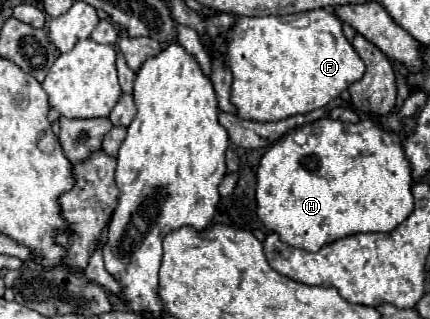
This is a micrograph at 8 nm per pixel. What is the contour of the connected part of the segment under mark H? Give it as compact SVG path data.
M321 118L315 120L311 124L305 124L297 130L287 132L285 136L281 136L273 146L269 146L269 150L265 152L265 156L261 158L261 164L257 169L257 216L261 218L261 222L265 224L267 230L277 232L279 238L295 248L303 248L309 252L317 252L319 248L323 248L325 244L331 244L339 238L351 236L351 234L359 234L359 232L391 232L395 230L411 212L413 212L413 194L411 194L411 168L409 162L403 154L399 136L395 132L389 132L385 128L381 128L379 124L371 122L371 120L361 120L357 124L347 124L347 122L339 122L339 120L331 120L331 118Z

